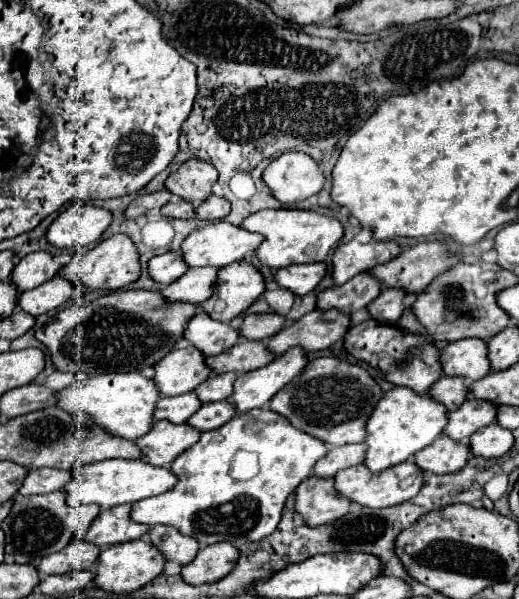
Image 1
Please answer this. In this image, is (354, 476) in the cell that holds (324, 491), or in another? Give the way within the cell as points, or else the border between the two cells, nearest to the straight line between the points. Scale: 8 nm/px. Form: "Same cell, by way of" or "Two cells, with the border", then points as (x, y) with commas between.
Two cells, with the border (334, 478), (334, 486), (337, 488), (338, 494), (344, 495), (347, 499), (350, 499), (351, 502)

